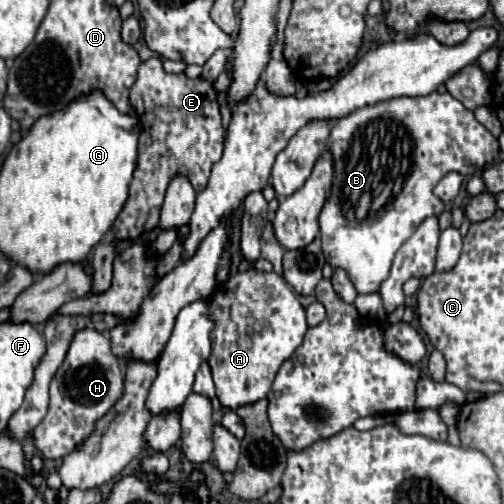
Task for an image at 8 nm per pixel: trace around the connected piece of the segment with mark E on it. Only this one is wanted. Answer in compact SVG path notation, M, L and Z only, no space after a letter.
M148 58L140 64L136 82L130 90L130 106L134 108L142 132L140 132L140 146L138 146L138 166L134 172L134 180L130 184L130 198L116 218L112 226L114 240L138 240L142 234L152 232L160 222L160 206L164 200L164 192L172 178L186 176L196 192L202 192L208 184L208 176L212 164L222 156L222 142L224 142L224 128L222 128L222 114L216 98L216 90L210 80L206 78L188 78L186 74L168 74L162 66L160 58Z

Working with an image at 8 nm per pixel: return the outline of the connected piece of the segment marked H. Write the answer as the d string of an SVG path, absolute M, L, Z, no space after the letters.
M94 328L78 330L72 338L62 366L52 380L48 414L32 432L36 450L50 460L70 454L76 444L92 434L94 422L102 418L110 406L116 404L116 400L122 396L122 390L122 366L110 350L110 340Z

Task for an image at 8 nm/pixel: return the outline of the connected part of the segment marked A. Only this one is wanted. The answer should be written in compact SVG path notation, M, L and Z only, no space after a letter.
M254 268L246 270L246 272L236 272L234 276L228 278L228 282L224 286L218 286L214 290L214 294L208 300L208 316L214 322L212 354L208 358L208 364L210 364L212 376L214 376L216 396L218 396L220 404L230 410L236 410L246 404L254 404L268 396L278 368L302 344L304 334L308 330L306 310L294 296L292 286L276 272L258 272Z

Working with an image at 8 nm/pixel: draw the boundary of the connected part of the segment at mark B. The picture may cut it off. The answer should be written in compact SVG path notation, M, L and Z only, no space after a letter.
M432 92L416 98L392 98L372 106L354 110L334 122L326 150L332 154L334 180L330 196L318 216L322 252L330 266L346 270L360 294L376 292L382 280L388 278L396 250L408 240L416 226L444 210L440 198L432 194L436 182L448 172L474 176L498 158L498 140L448 92Z

